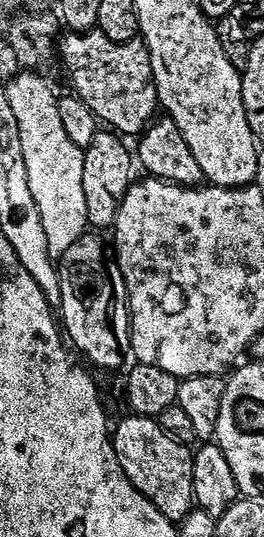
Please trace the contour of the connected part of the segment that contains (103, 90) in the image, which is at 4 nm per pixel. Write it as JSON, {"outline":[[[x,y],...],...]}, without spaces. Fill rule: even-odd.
{"outline":[[[98,29],[83,32],[68,32],[59,39],[58,58],[68,69],[71,89],[76,97],[88,105],[92,114],[101,118],[105,127],[121,135],[139,135],[153,121],[158,110],[156,81],[152,75],[152,65],[148,49],[143,41],[115,42],[106,40]]]}

